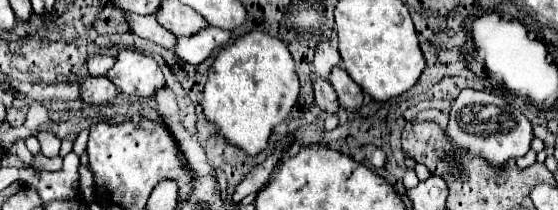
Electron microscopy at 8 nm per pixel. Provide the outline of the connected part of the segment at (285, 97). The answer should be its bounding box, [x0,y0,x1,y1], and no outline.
[201,32,299,156]

